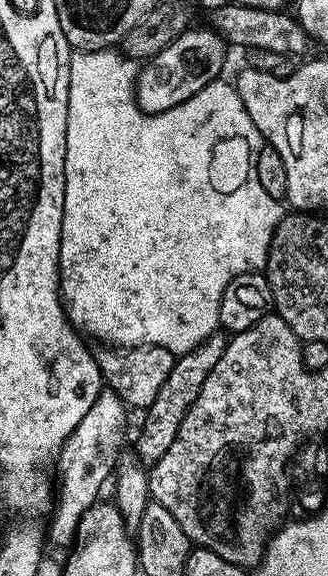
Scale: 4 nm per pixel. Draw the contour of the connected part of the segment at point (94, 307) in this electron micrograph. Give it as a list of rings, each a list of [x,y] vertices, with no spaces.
[[[113,48],[97,49],[94,53],[78,51],[71,56],[64,159],[66,194],[58,256],[60,296],[70,324],[87,338],[99,337],[102,343],[110,347],[159,345],[175,355],[181,355],[191,353],[204,339],[219,332],[218,308],[229,281],[241,273],[265,270],[268,247],[272,243],[276,227],[282,222],[284,205],[281,200],[268,195],[260,185],[257,155],[264,142],[261,133],[254,128],[237,88],[232,87],[231,82],[229,85],[226,79],[210,81],[203,89],[196,91],[192,99],[162,113],[146,113],[138,106],[138,99],[134,96],[134,82],[138,79],[138,70],[139,66],[134,61]]]

